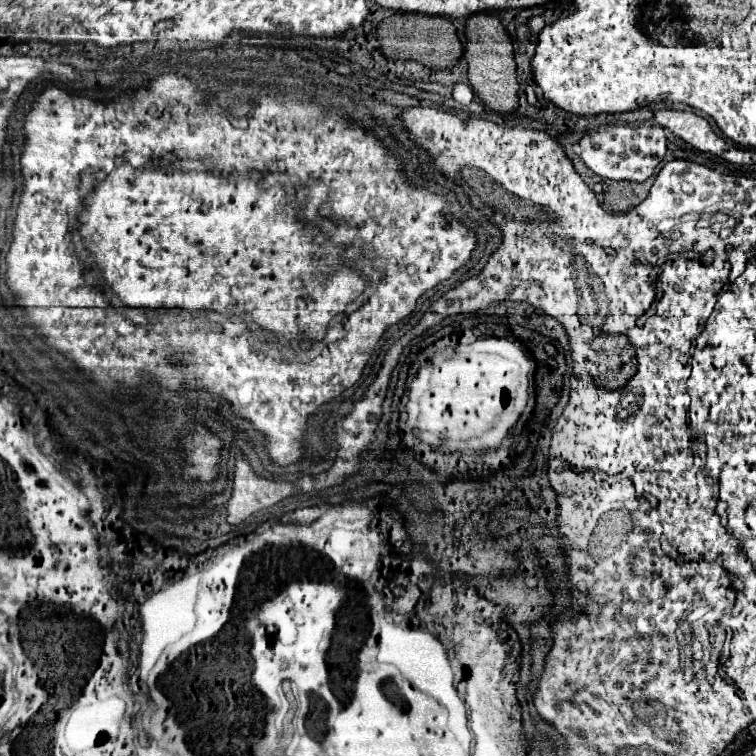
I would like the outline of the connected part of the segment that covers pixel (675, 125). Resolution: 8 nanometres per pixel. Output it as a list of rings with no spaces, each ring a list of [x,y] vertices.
[[[662,109],[662,111],[654,113],[654,119],[658,125],[670,129],[676,137],[690,143],[698,151],[718,155],[736,165],[750,165],[752,155],[748,149],[738,149],[738,147],[728,149],[726,141],[714,133],[714,129],[710,127],[710,123],[704,117],[700,117],[696,113]]]

